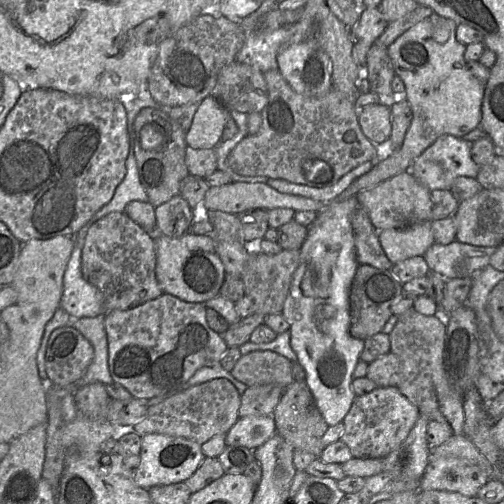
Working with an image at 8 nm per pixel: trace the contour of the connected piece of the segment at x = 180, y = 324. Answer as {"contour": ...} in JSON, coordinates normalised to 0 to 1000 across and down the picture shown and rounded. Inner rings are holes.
{"contour":[[[331,581],[252,615],[212,619],[204,631],[218,744],[276,794],[351,770],[401,728],[435,724],[452,692],[440,665],[413,647],[405,603],[369,599]]]}

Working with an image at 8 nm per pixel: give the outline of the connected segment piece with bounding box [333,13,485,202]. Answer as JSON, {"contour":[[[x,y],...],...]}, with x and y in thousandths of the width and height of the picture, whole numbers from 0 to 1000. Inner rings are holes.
{"contour":[[[857,26],[804,62],[768,95],[784,149],[794,153],[804,169],[802,192],[817,218],[813,252],[792,298],[758,319],[746,315],[734,341],[706,355],[661,399],[708,393],[712,381],[806,339],[819,317],[875,268],[893,266],[919,274],[952,248],[962,167],[925,135],[925,93],[905,77],[907,50],[895,38]]]}

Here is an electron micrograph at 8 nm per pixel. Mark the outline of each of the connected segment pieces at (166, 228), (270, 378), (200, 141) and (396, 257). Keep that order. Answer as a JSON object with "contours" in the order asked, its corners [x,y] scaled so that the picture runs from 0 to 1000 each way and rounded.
{"contours":[[[[357,387],[308,413],[310,446],[335,472],[367,466],[383,437],[383,415]]],[[[540,696],[478,704],[456,740],[490,768],[530,762],[571,768],[583,756],[579,718]]],[[[423,188],[405,194],[371,262],[371,288],[385,296],[427,296],[438,284],[452,230],[454,218]]],[[[851,440],[813,446],[796,454],[752,458],[754,484],[780,524],[837,508],[863,484]]]]}

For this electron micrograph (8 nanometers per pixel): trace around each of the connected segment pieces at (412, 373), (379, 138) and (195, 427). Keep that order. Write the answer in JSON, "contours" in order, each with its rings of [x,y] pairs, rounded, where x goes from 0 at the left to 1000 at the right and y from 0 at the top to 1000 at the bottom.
{"contours":[[[[819,609],[792,627],[772,663],[774,698],[794,714],[788,770],[833,815],[835,825],[893,847],[905,865],[923,863],[917,788],[895,768],[881,728],[885,641],[873,627],[843,627]]],[[[738,206],[712,214],[712,246],[718,262],[742,286],[762,282],[776,264],[774,214]]],[[[444,750],[421,752],[294,808],[286,829],[260,849],[278,865],[323,861],[369,869],[399,883],[423,865],[454,855],[474,829],[476,802],[478,782],[456,756]]]]}

